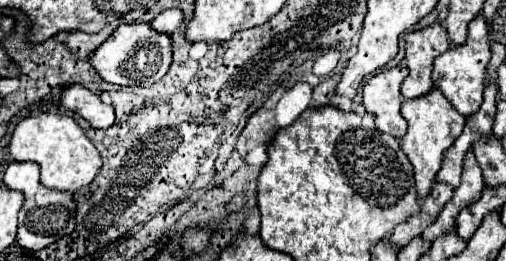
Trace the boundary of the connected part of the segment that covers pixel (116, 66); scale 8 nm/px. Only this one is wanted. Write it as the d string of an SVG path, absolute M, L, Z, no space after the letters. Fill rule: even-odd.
M120 24L90 56L98 76L118 86L150 86L158 82L172 64L172 42L168 34L154 32L148 24Z

